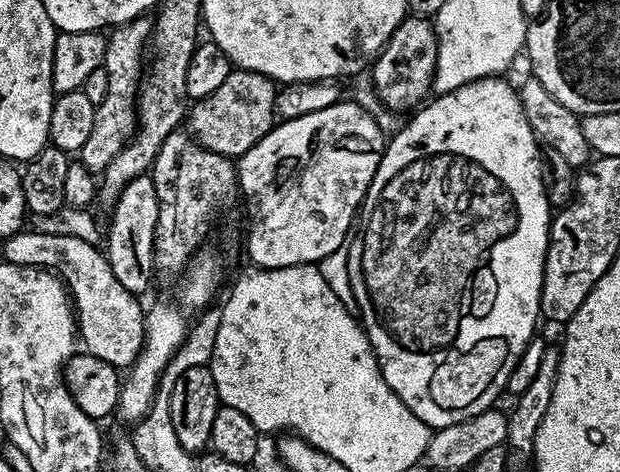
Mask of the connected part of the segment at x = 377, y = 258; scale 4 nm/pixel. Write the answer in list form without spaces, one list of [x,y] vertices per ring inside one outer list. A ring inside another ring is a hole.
[[[504,78],[476,80],[453,92],[439,93],[435,98],[429,99],[416,114],[393,140],[391,137],[387,141],[384,157],[364,195],[364,203],[360,205],[358,231],[351,237],[346,248],[348,288],[356,299],[355,311],[368,335],[386,386],[390,386],[390,390],[398,394],[398,398],[402,398],[402,402],[418,417],[421,425],[429,424],[429,429],[435,430],[454,426],[454,422],[466,422],[493,407],[500,391],[503,393],[507,389],[508,379],[520,360],[520,355],[534,339],[535,332],[532,331],[536,328],[536,320],[541,319],[540,295],[548,249],[548,231],[552,228],[554,208],[548,203],[545,169],[540,169],[541,145],[526,118],[519,91],[515,87],[511,88]]]

